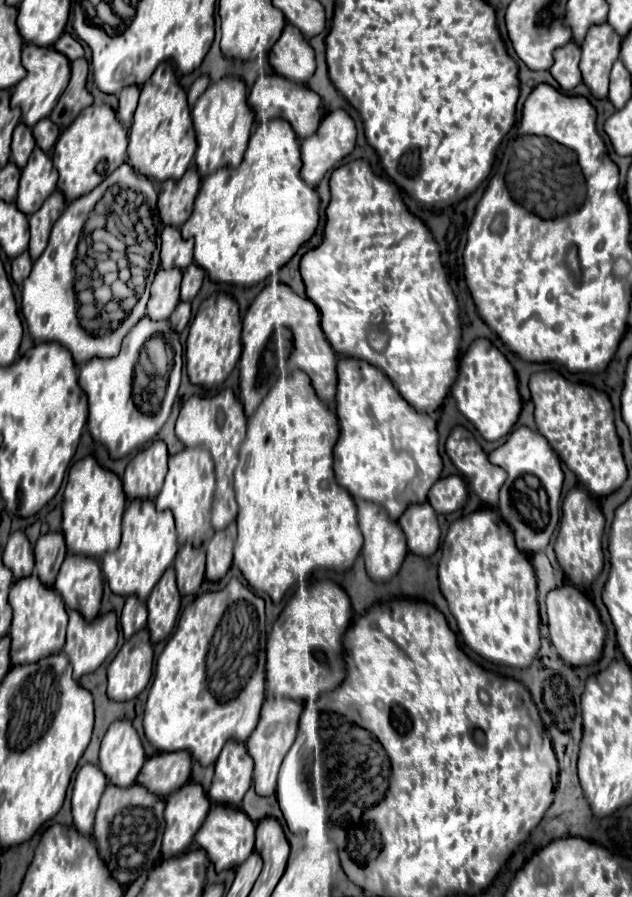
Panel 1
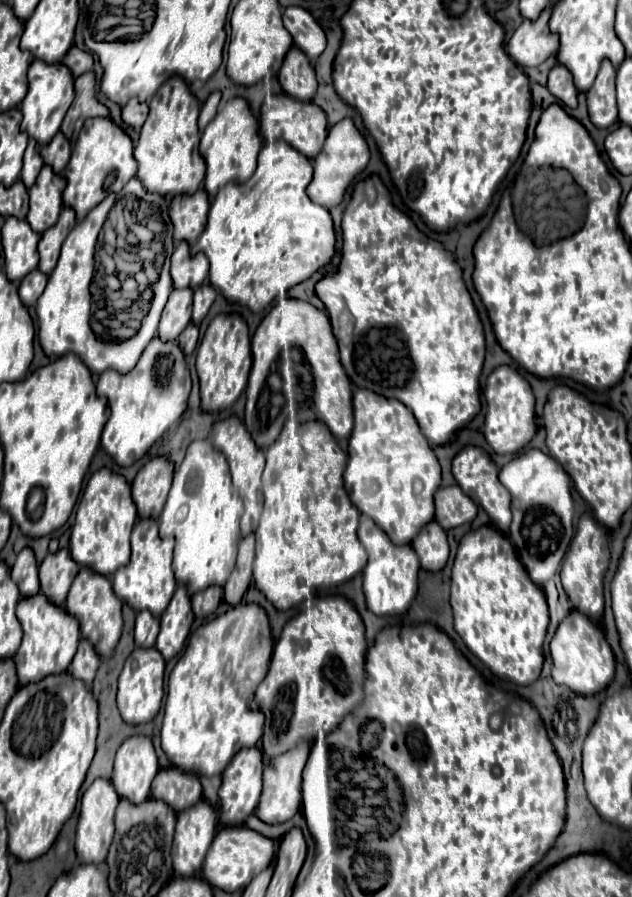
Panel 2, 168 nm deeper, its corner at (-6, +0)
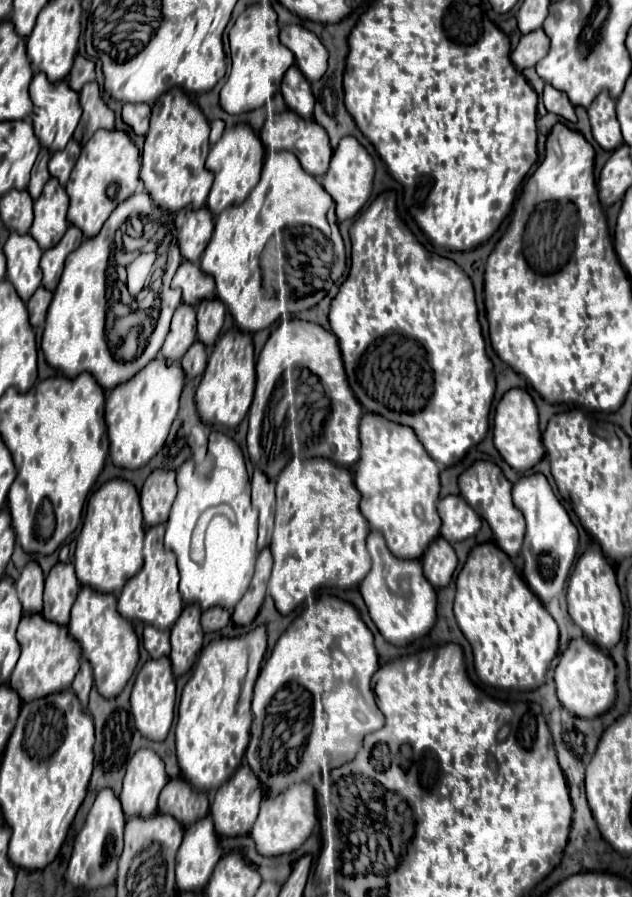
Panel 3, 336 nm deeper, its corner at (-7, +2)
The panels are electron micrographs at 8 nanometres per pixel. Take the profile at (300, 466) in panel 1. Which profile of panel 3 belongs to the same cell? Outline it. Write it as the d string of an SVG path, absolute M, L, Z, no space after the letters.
M293 459L277 479L277 515L271 541L275 563L269 579L269 595L275 599L279 613L291 613L297 605L325 587L357 587L371 569L371 559L365 549L367 535L369 527L367 519L359 515L359 491L353 483L351 471L343 471L341 467L335 467L335 463L327 463L327 459L311 459L311 463Z

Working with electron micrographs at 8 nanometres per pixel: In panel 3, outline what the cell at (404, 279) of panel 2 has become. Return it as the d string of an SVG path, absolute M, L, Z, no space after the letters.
M381 193L363 213L361 217L353 223L351 227L351 243L353 243L353 259L351 259L351 271L347 281L339 287L337 297L331 303L331 311L329 311L329 329L335 333L339 347L341 347L341 355L343 355L343 367L347 373L347 381L357 397L357 401L361 403L363 411L369 413L377 413L383 415L385 419L399 423L399 425L407 425L415 431L417 439L423 443L425 451L431 455L431 459L439 465L453 467L457 465L471 447L479 445L489 429L489 409L493 403L493 395L495 395L495 375L493 375L493 365L485 353L485 341L483 341L483 333L481 333L481 325L477 319L477 305L475 305L475 295L473 295L473 285L471 279L463 273L461 267L457 267L453 261L437 257L427 253L427 249L413 237L413 233L407 229L407 225L399 219L397 211L395 211L395 199L393 195L389 197L389 193Z

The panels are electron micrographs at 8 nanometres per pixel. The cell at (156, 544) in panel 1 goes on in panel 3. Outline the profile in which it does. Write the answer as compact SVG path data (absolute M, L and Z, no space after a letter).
M165 525L149 527L145 533L145 563L143 569L127 581L119 595L119 613L127 621L143 621L157 629L171 629L183 611L183 599L179 599L179 569L175 565L175 557L163 547Z

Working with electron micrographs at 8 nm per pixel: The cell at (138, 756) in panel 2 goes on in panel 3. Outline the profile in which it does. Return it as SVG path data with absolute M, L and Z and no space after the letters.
M139 749L127 763L121 805L127 817L151 817L157 813L157 797L169 775L161 757L151 749Z

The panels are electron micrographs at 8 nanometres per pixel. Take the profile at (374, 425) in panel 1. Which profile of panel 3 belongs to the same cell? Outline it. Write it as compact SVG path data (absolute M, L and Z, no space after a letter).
M367 413L361 419L361 459L355 465L353 479L361 493L361 515L373 531L385 537L391 553L403 559L421 559L441 529L441 517L435 509L439 467L415 439L415 433L409 427L399 427L399 423L387 423L387 419Z

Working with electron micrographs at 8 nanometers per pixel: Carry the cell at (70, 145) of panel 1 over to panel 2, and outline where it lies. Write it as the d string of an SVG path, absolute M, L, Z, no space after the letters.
M90 117L84 121L84 127L74 143L72 149L72 157L64 169L64 177L66 177L66 187L62 193L64 205L70 205L76 211L78 221L82 217L86 217L86 213L98 205L98 201L102 201L108 195L108 181L116 181L116 191L122 189L124 183L128 183L128 179L132 179L136 175L136 159L132 155L132 139L128 137L128 133L118 127L110 117Z

